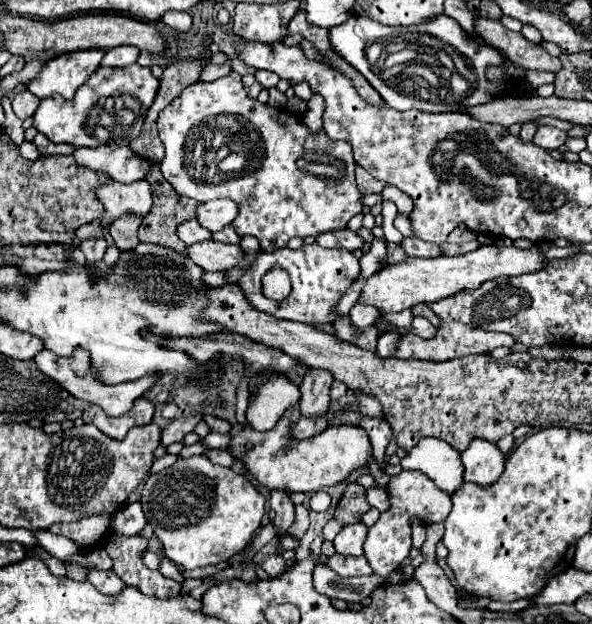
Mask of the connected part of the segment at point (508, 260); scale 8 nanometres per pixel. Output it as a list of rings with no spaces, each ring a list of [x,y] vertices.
[[[481,245],[479,249],[459,257],[433,257],[433,259],[407,259],[397,265],[387,265],[381,271],[365,279],[365,287],[359,295],[359,303],[371,305],[381,313],[399,313],[417,303],[431,303],[447,295],[455,295],[461,289],[475,289],[483,281],[497,277],[517,277],[523,273],[539,271],[545,265],[537,247],[517,249],[499,245]]]

